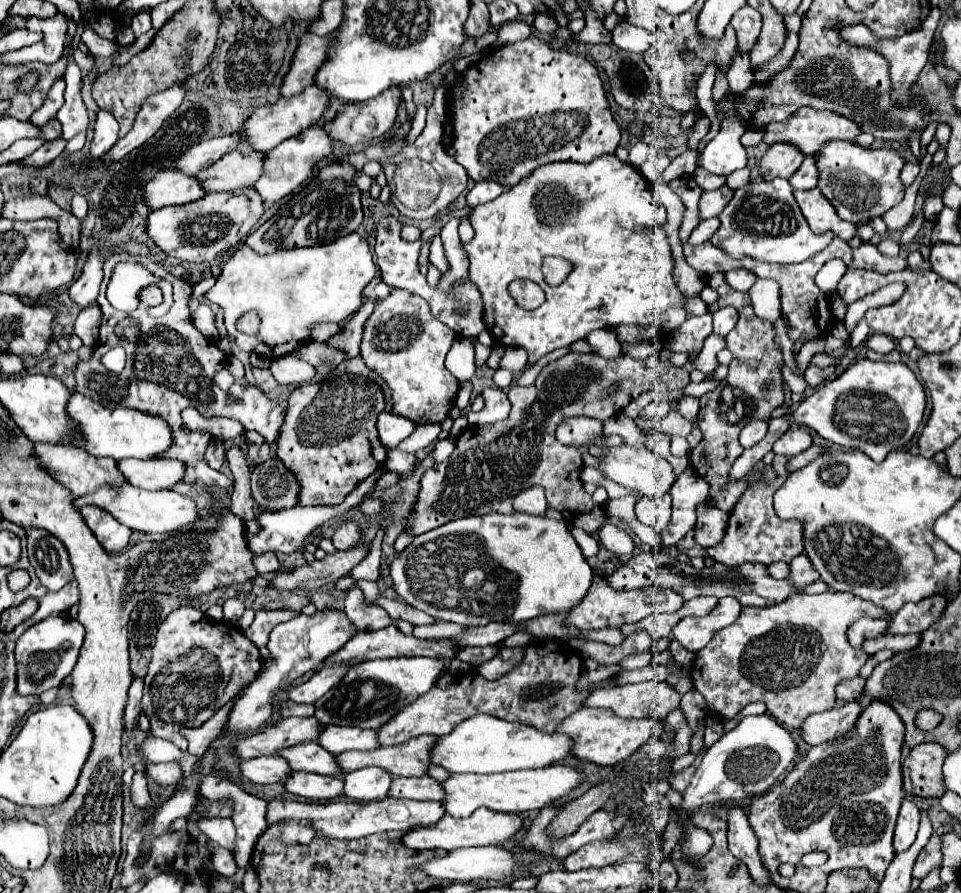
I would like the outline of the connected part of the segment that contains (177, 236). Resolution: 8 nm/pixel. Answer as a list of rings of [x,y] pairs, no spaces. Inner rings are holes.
[[[245,188],[241,192],[211,192],[189,204],[165,206],[151,212],[147,218],[147,232],[163,252],[179,260],[203,262],[213,260],[241,244],[263,212],[263,200],[253,188]]]

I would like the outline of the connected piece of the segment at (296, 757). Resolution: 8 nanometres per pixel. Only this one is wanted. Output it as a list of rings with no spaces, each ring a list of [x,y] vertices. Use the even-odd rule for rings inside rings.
[[[309,742],[309,744],[297,744],[293,748],[285,748],[285,752],[279,752],[279,756],[287,758],[291,766],[299,766],[297,770],[303,772],[311,772],[315,770],[337,770],[333,772],[319,772],[325,776],[341,776],[341,766],[337,764],[335,756],[331,752],[327,752],[325,748],[321,748],[319,742]]]

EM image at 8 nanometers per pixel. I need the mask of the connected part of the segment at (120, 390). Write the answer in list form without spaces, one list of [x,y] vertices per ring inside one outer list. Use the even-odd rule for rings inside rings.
[[[113,254],[105,258],[103,266],[103,282],[101,282],[101,292],[99,292],[99,306],[103,310],[103,320],[101,320],[101,334],[99,342],[95,346],[93,358],[89,362],[79,362],[75,370],[75,380],[77,380],[77,392],[83,396],[89,396],[97,400],[99,404],[121,404],[127,408],[137,408],[145,412],[157,412],[161,414],[169,426],[173,428],[173,448],[165,452],[161,458],[175,458],[181,460],[187,468],[185,480],[183,482],[195,482],[201,480],[207,486],[221,486],[221,488],[233,487],[233,480],[223,476],[221,472],[209,468],[209,464],[203,458],[203,452],[207,448],[207,442],[211,440],[209,432],[187,432],[181,428],[181,410],[187,406],[197,408],[205,418],[211,416],[225,416],[233,418],[243,424],[245,430],[257,430],[267,444],[275,444],[285,420],[285,408],[271,402],[257,386],[241,386],[233,384],[227,392],[221,390],[213,382],[213,374],[223,368],[225,356],[219,352],[219,348],[207,340],[191,322],[191,314],[187,308],[187,296],[191,292],[191,284],[187,284],[183,278],[173,276],[171,272],[165,272],[161,264],[147,260],[149,268],[159,272],[161,276],[169,278],[173,282],[173,306],[163,318],[151,318],[147,310],[152,305],[159,305],[163,296],[157,286],[149,286],[147,290],[140,293],[140,303],[135,312],[125,314],[115,310],[109,300],[105,298],[105,288],[111,278],[113,270]],[[111,346],[123,346],[127,352],[127,364],[121,374],[109,372],[101,364],[101,356],[111,348]],[[229,398],[237,398],[239,402],[231,402]]]

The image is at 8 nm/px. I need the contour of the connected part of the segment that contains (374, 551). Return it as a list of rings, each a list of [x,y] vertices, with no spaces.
[[[379,527],[376,536],[371,544],[369,550],[369,556],[357,564],[353,570],[351,570],[351,576],[353,578],[365,578],[365,580],[377,580],[380,577],[380,565],[381,565],[381,544],[385,534],[385,530]]]

